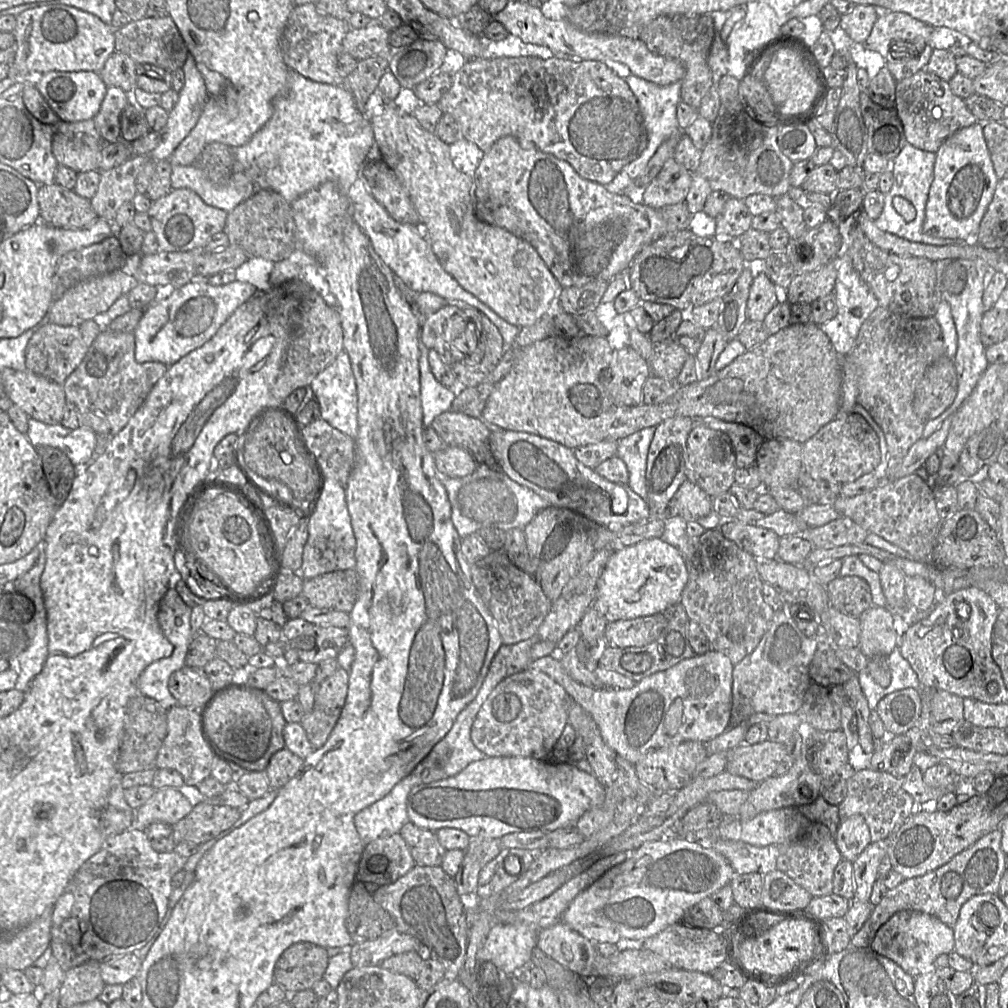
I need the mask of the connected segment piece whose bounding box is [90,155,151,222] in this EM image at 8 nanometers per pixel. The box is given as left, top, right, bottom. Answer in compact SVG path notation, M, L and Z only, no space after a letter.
M150 155L132 156L123 164L101 172L98 190L91 200L99 218L113 222L121 205L132 201L136 195L136 178L151 159Z

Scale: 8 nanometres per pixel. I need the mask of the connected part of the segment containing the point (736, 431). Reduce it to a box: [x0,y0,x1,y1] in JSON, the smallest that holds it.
[703,417,765,468]

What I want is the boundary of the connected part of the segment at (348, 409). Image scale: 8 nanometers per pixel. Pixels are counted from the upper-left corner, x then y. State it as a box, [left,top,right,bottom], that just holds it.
[310,350,358,439]

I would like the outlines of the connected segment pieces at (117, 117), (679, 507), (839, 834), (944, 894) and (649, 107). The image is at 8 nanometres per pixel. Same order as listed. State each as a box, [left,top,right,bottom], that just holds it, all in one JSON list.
[[92,87,128,142],[666,479,712,521],[834,814,871,863],[851,828,1007,947],[622,74,683,179]]

